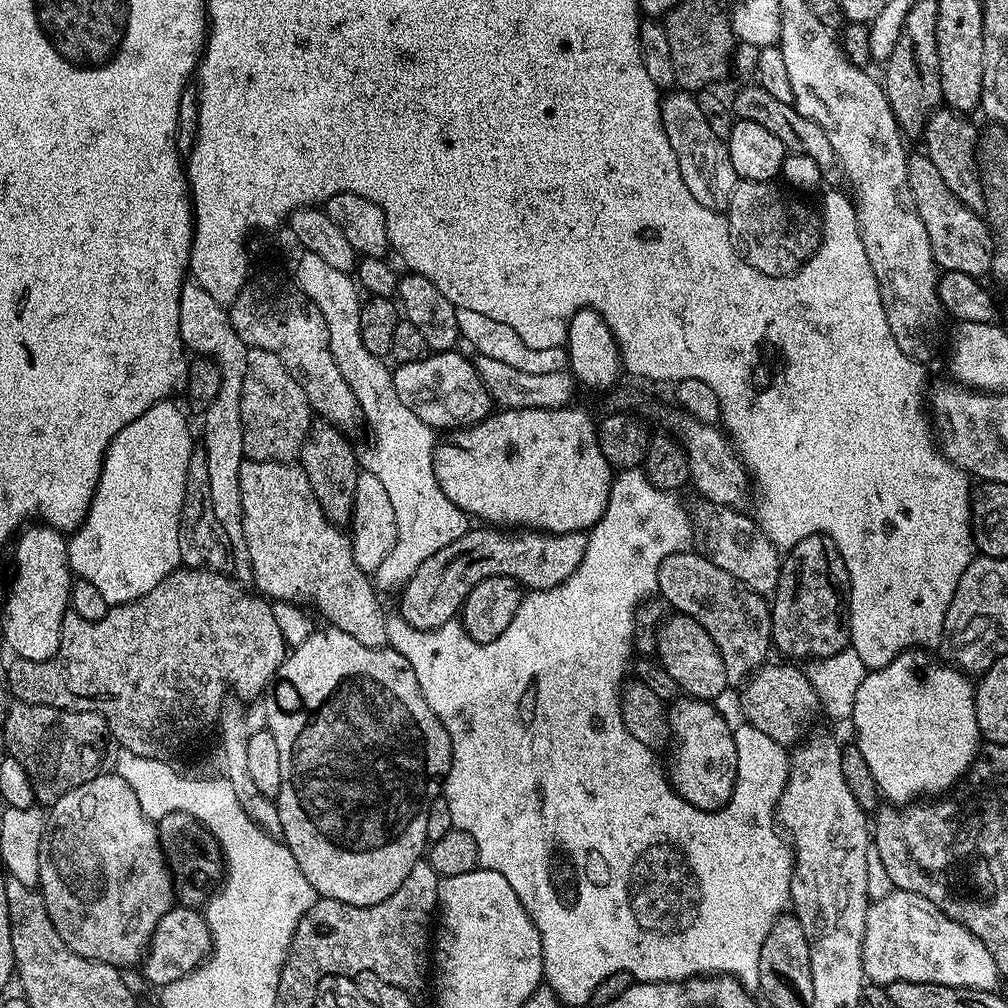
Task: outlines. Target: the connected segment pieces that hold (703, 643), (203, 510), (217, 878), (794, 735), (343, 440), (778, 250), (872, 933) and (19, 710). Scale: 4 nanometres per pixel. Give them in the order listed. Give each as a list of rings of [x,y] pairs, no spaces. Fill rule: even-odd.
[[[672,614],[659,625],[660,637],[654,640],[656,645],[655,655],[658,662],[674,678],[677,689],[685,697],[693,700],[719,701],[719,696],[730,688],[726,666],[722,662],[722,654],[718,646],[714,646],[714,638],[694,622],[694,618]]]
[[[193,447],[188,477],[184,487],[184,505],[180,515],[178,530],[178,550],[181,565],[189,568],[207,568],[209,570],[224,570],[233,563],[232,549],[214,514],[214,506],[210,504],[210,470],[206,466],[206,454],[203,447]]]
[[[175,812],[155,821],[160,848],[164,851],[164,861],[172,873],[174,896],[185,908],[199,909],[208,903],[209,896],[221,883],[224,871],[224,857],[220,855],[220,843],[208,833],[190,814]]]
[[[765,662],[761,668],[756,669],[744,681],[742,687],[739,689],[739,692],[741,691],[740,708],[744,711],[743,719],[758,730],[762,730],[762,734],[767,734],[770,738],[774,738],[774,742],[785,746],[792,746],[805,735],[804,727],[807,726],[808,720],[814,719],[816,712],[818,716],[818,713],[821,711],[820,699],[818,698],[818,694],[814,692],[814,686],[810,686],[808,673],[803,667],[797,666],[792,662],[780,662],[784,664],[772,663]]]
[[[313,419],[298,457],[298,463],[310,482],[310,490],[314,490],[314,498],[318,498],[318,506],[322,506],[322,514],[326,514],[330,523],[337,526],[347,525],[352,519],[354,490],[361,474],[357,449],[352,449],[348,439],[345,433],[328,420]]]
[[[737,179],[726,215],[736,251],[750,267],[767,276],[790,276],[816,253],[822,216],[810,205],[779,192],[776,186],[772,182]]]
[[[899,890],[890,891],[886,894],[886,898],[871,901],[868,905],[866,930],[864,931],[864,941],[862,942],[862,966],[864,967],[865,977],[877,986],[887,986],[901,980],[902,982],[941,984],[942,986],[954,986],[955,988],[973,988],[974,990],[982,990],[983,992],[996,992],[999,989],[999,984],[1002,983],[1000,971],[990,954],[990,950],[986,950],[986,946],[982,946],[982,942],[969,928],[962,926],[960,921],[953,920],[952,917],[947,916],[942,910],[938,910],[938,906],[934,906],[934,902],[930,902],[913,892],[902,892]]]
[[[12,702],[2,721],[2,731],[5,734],[3,751],[26,770],[41,805],[50,806],[62,794],[101,775],[104,739],[107,741],[110,733],[108,724],[97,712],[67,712],[64,708]]]

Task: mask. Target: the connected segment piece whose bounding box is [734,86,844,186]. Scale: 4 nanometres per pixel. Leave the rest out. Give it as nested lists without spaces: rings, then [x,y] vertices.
[[[759,86],[751,87],[744,88],[737,94],[736,104],[734,103],[735,115],[741,120],[758,122],[758,126],[766,126],[766,130],[770,130],[770,134],[776,135],[789,153],[808,155],[812,158],[821,172],[821,181],[825,185],[827,183],[828,186],[839,185],[836,183],[844,180],[844,171],[840,168],[840,159],[834,154],[834,146],[830,146],[830,138],[826,138],[822,126],[818,126],[818,122],[810,122],[810,118],[798,114],[795,104],[778,102],[778,98],[766,94],[766,90],[762,90]]]

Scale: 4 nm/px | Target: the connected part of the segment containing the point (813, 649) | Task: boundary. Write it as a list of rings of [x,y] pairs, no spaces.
[[[813,534],[802,538],[790,549],[787,549],[786,555],[780,561],[780,573],[778,574],[778,586],[774,593],[774,599],[770,604],[770,611],[772,614],[772,643],[775,651],[780,651],[781,657],[787,658],[792,662],[808,662],[813,658],[819,658],[821,656],[833,656],[838,654],[841,650],[849,647],[850,637],[848,634],[848,618],[846,615],[846,597],[848,594],[848,571],[846,566],[842,562],[842,554],[838,550],[838,546],[832,541],[829,536],[822,536],[819,534]]]

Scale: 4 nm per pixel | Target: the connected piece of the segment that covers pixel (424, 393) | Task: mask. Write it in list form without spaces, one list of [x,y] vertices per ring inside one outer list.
[[[459,351],[432,352],[420,360],[397,363],[392,373],[394,387],[398,392],[398,399],[410,408],[411,413],[426,422],[433,430],[459,430],[473,424],[479,424],[493,411],[494,401],[489,396],[482,378],[476,372],[476,365],[471,359],[459,356]]]

